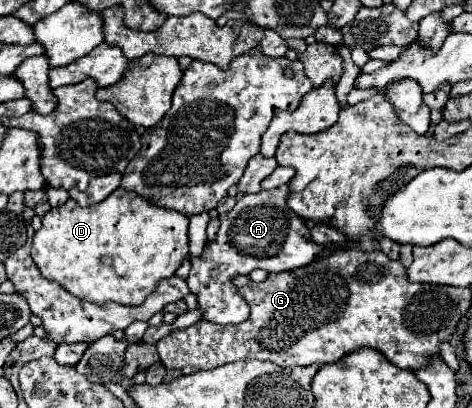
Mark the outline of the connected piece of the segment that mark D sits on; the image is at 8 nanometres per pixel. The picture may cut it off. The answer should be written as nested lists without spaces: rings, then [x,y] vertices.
[[[118,187],[104,201],[88,207],[80,207],[74,199],[68,199],[62,207],[50,209],[42,217],[42,229],[36,231],[32,243],[32,259],[40,273],[70,289],[76,297],[86,297],[98,305],[114,301],[120,305],[140,305],[158,281],[172,277],[188,253],[188,217],[166,207],[158,207],[134,191]]]

